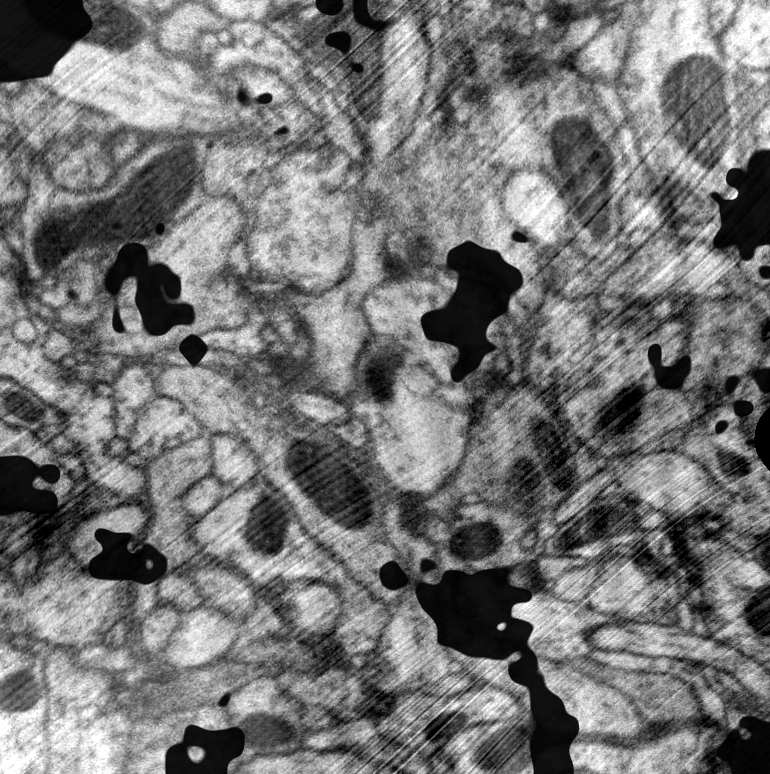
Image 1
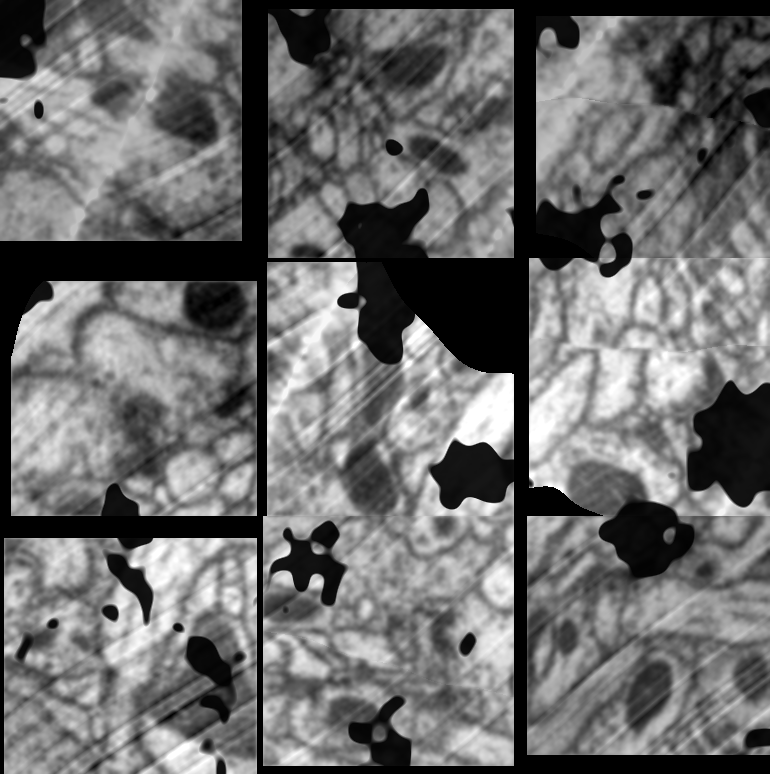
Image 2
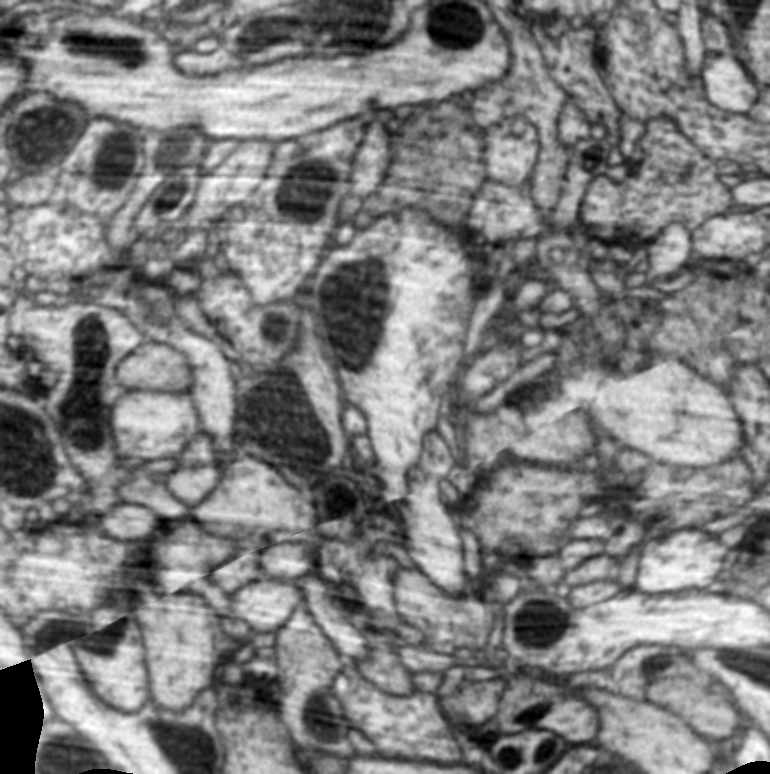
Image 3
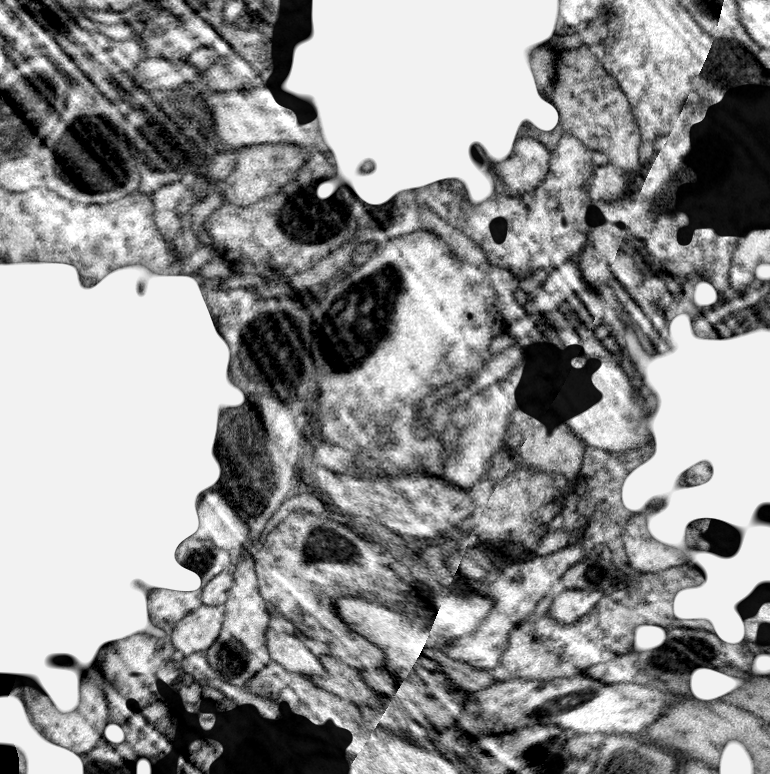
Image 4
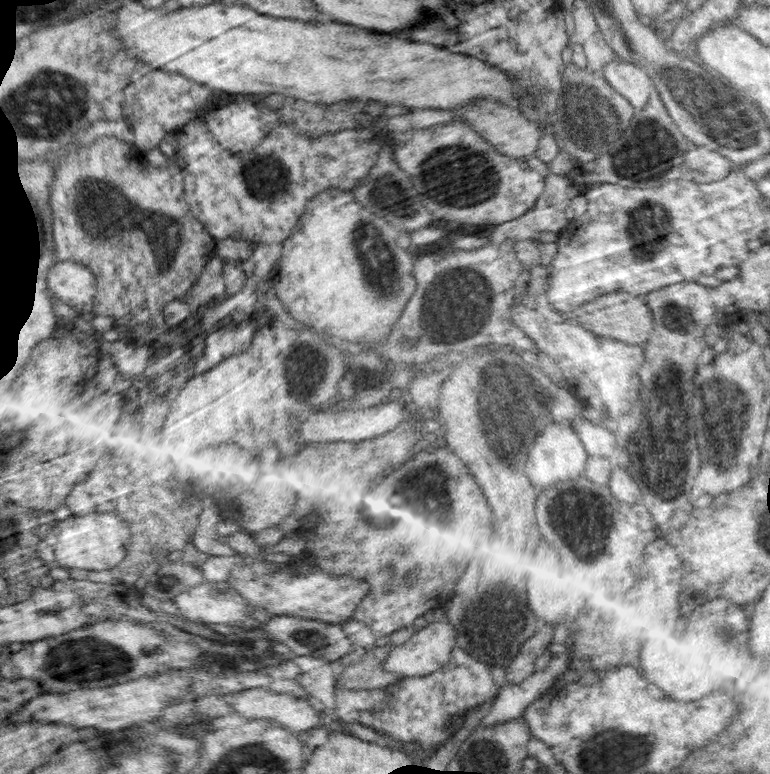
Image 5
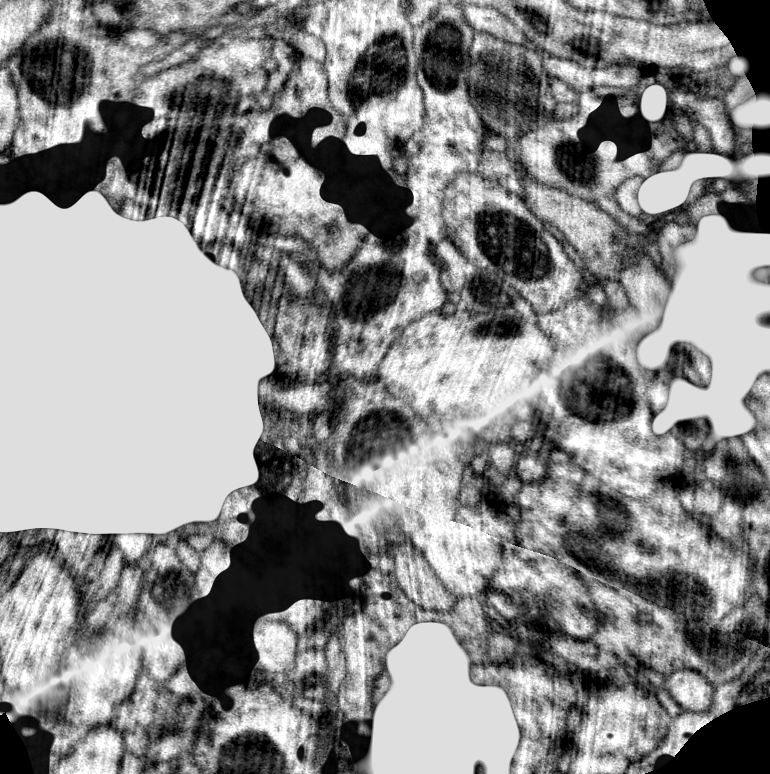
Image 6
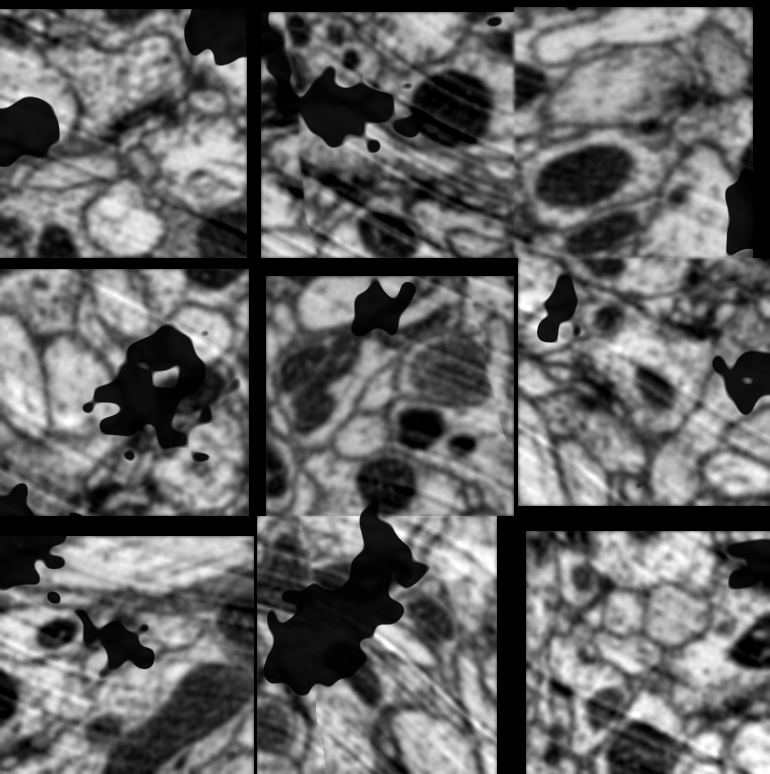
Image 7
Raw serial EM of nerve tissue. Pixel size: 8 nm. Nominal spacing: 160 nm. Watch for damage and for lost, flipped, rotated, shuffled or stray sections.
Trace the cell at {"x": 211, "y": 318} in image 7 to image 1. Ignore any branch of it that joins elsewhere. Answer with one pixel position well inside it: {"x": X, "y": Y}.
{"x": 197, "y": 639}

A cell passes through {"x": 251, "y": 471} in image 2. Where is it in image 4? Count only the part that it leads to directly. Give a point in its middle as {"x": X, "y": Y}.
{"x": 218, "y": 591}

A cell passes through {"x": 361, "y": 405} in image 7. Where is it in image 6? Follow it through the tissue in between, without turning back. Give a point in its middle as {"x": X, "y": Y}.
{"x": 492, "y": 22}

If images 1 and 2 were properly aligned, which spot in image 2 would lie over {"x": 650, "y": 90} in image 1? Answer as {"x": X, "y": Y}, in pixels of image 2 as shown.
{"x": 369, "y": 684}

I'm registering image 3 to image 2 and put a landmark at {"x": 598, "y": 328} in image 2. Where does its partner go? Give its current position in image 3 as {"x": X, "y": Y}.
{"x": 636, "y": 622}

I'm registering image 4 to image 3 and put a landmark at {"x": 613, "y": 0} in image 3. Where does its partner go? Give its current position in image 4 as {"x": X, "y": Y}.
{"x": 615, "y": 1}

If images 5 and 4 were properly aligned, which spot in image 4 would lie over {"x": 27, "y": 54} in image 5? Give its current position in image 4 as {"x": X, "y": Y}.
{"x": 744, "y": 19}

